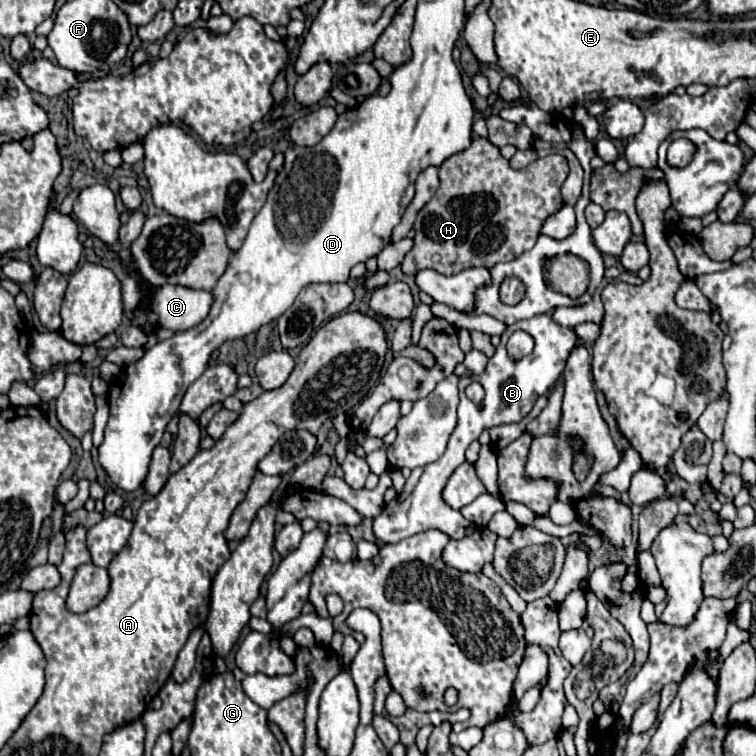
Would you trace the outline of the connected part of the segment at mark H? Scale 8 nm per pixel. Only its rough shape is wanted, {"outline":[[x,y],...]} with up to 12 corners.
{"outline":[[483,137],[439,165],[405,275],[491,269],[563,205],[563,155]]}

